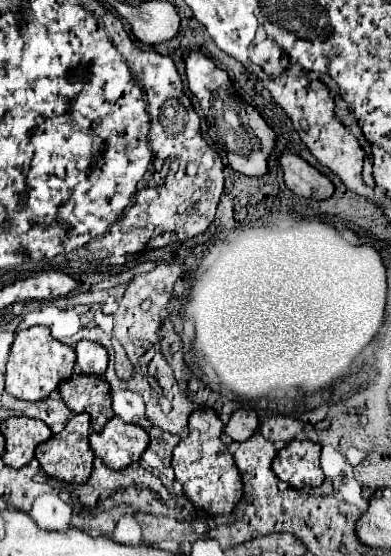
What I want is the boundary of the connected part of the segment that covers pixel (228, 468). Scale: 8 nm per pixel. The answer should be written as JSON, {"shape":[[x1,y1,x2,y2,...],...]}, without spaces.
{"shape":[[199,408,193,412,193,416,189,418,189,434,175,446,173,450,173,470,175,470,175,478,183,484,183,492,189,498,189,502,195,508,201,508,209,514,229,514,235,504,241,498,241,474,235,466,233,456,229,454,227,446,221,440,223,434,223,422,219,420,219,416,211,410,211,408]]}

